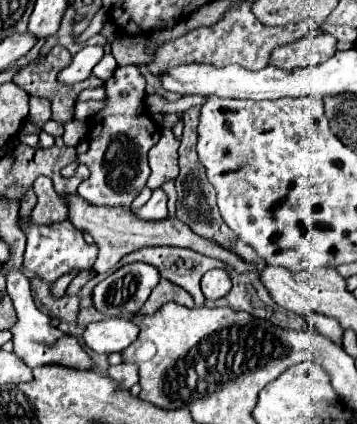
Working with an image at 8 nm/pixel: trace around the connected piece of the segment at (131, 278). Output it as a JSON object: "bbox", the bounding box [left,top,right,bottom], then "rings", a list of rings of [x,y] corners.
{"bbox":[94,263,160,317],"rings":[[[148,263],[124,265],[94,287],[94,307],[108,317],[134,315],[158,281],[160,273],[156,267],[148,267]]]}

